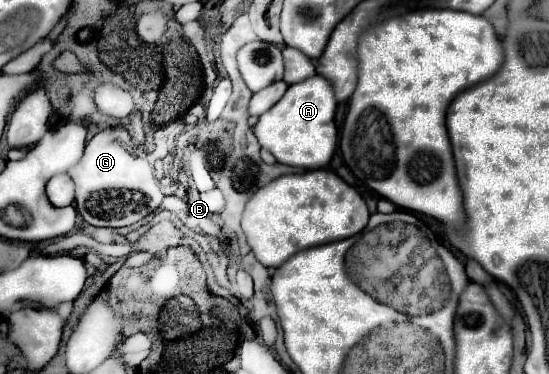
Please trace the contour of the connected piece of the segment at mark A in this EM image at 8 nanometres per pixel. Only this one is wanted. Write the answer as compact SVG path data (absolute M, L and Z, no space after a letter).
M314 75L290 85L282 99L258 119L252 131L262 149L270 151L278 163L304 169L320 169L328 165L336 149L334 111L336 99L332 85L326 83L326 79L322 79L320 75Z

